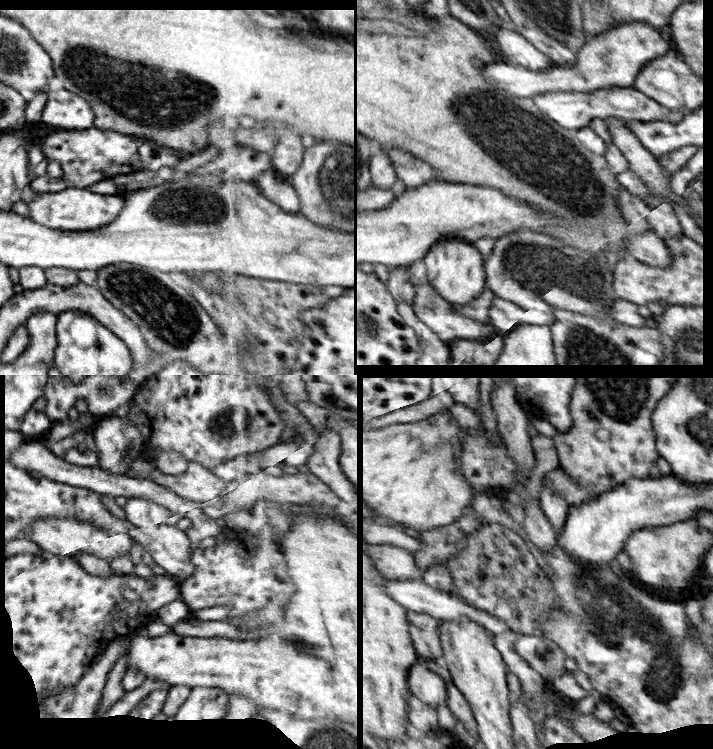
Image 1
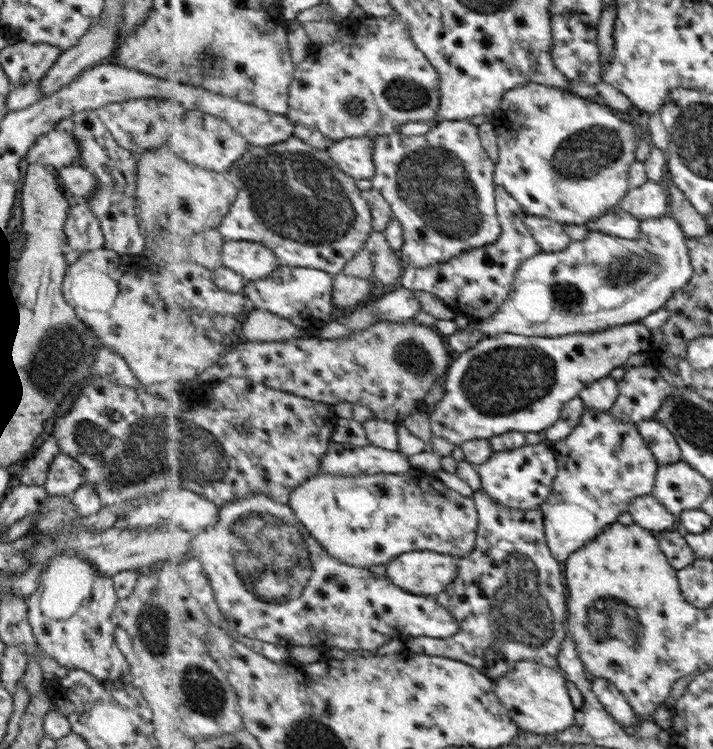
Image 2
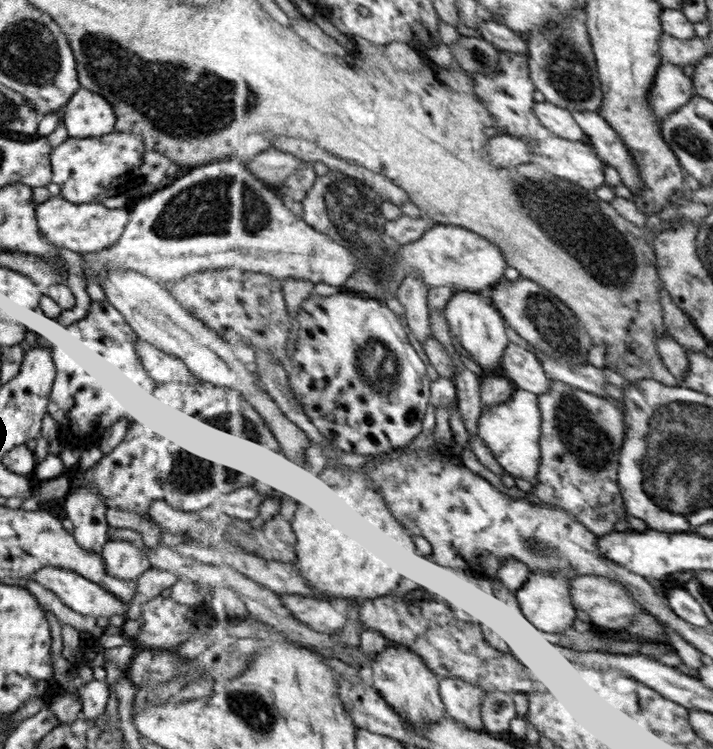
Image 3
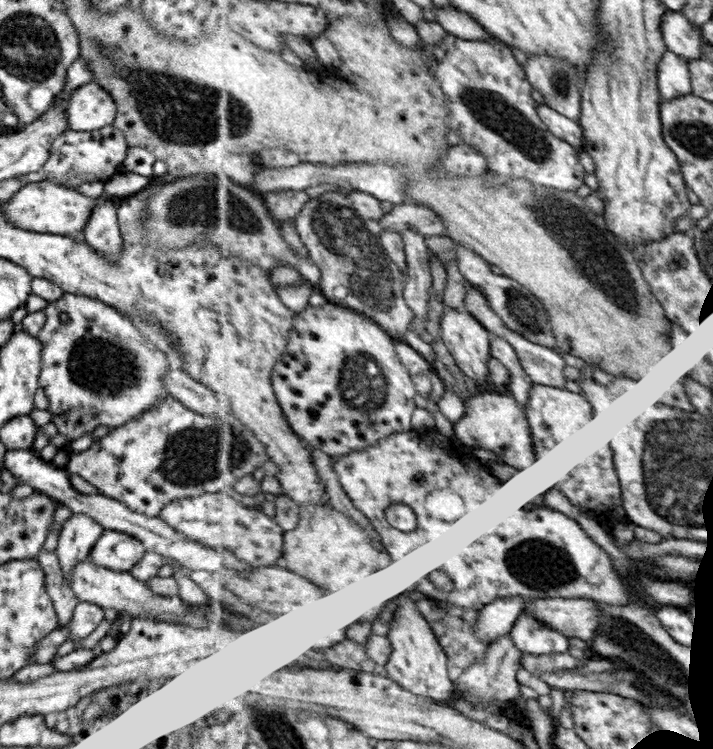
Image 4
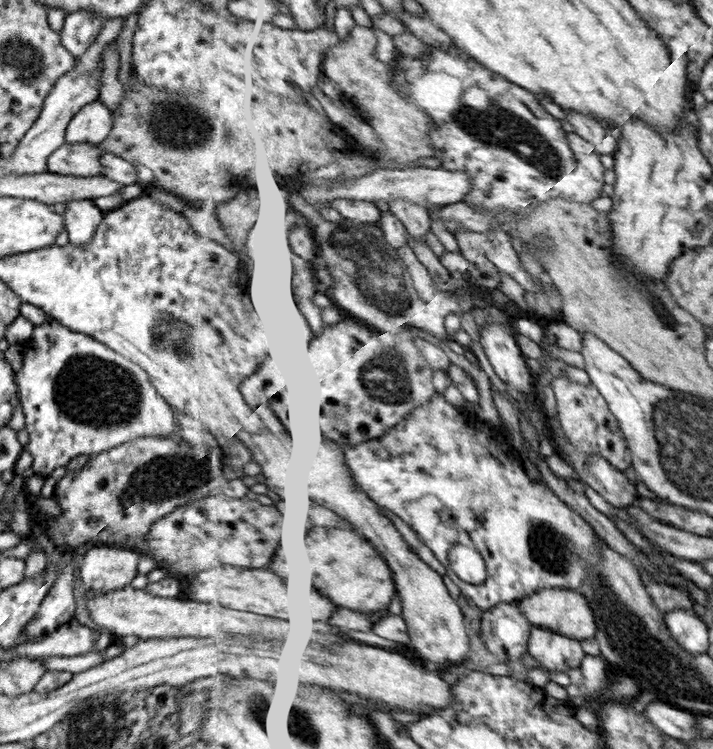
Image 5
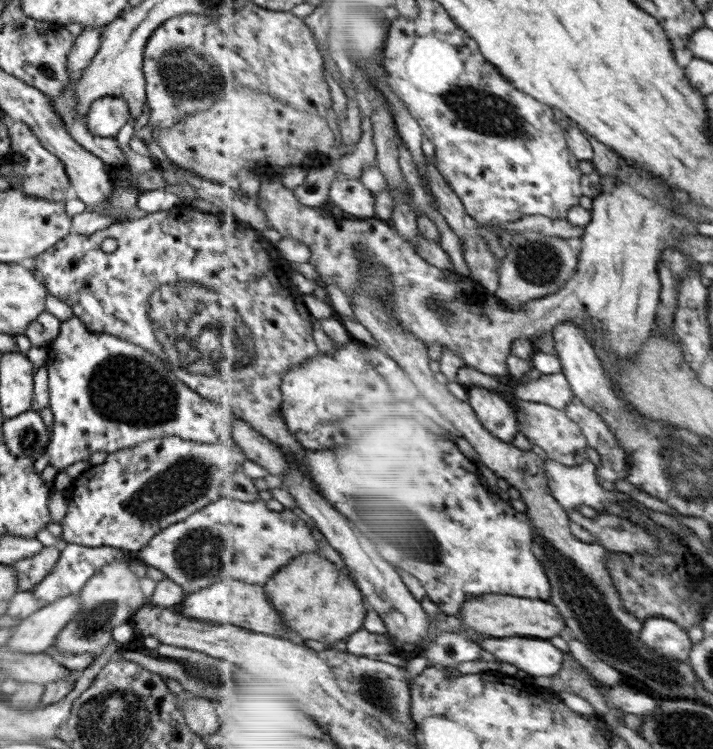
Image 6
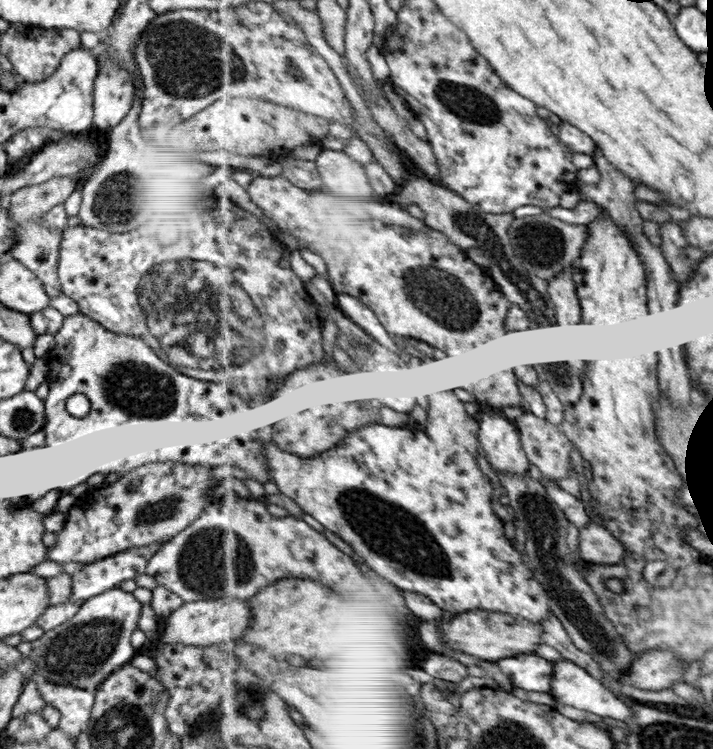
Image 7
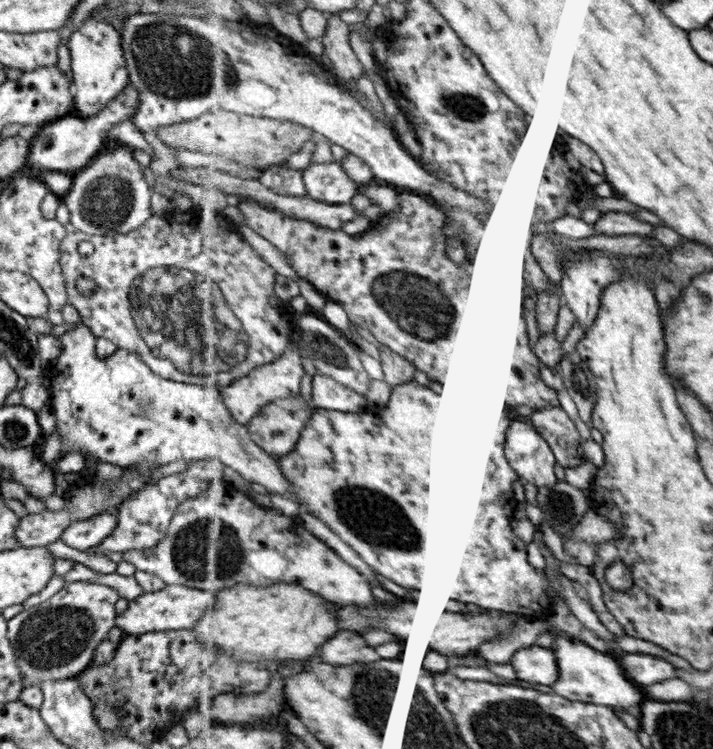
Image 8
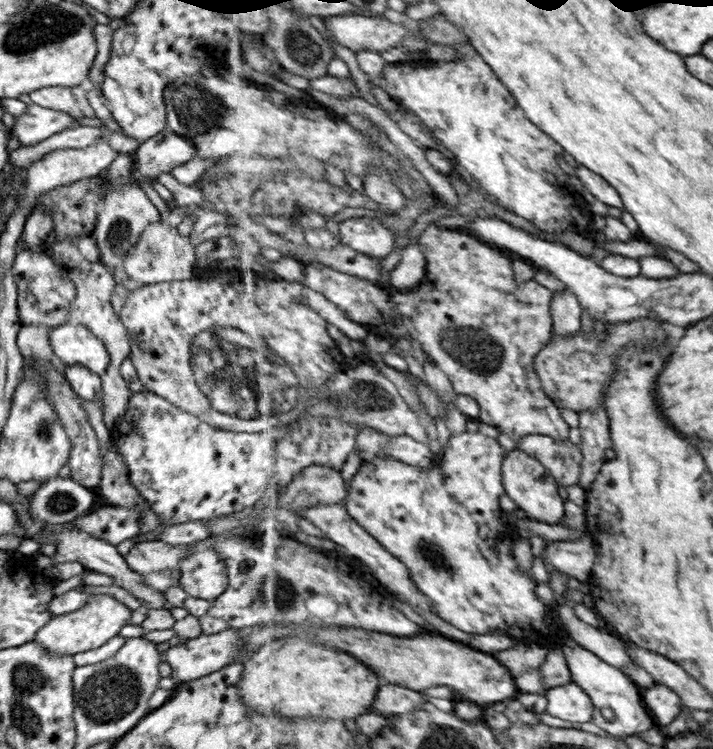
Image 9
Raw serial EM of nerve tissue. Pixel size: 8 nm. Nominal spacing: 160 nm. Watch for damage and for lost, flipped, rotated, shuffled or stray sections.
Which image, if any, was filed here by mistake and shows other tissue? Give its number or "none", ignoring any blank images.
2

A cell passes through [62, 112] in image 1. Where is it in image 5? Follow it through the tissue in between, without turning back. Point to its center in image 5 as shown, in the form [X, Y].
[91, 126]

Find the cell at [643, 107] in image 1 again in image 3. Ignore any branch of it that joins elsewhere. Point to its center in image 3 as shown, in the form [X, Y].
[510, 95]

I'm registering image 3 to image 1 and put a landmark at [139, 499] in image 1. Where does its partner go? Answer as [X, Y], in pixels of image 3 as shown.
[115, 534]

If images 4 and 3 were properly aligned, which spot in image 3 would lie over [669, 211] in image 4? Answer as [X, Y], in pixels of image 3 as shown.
[683, 210]

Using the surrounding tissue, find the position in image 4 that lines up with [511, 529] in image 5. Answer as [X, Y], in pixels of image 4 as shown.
[489, 550]

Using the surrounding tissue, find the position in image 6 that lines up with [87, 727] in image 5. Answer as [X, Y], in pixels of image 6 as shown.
[101, 723]

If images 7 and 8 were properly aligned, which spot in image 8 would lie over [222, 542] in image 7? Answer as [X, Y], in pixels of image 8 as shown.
[207, 531]

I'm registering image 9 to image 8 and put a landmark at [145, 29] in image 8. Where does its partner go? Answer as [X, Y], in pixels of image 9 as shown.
[170, 81]

